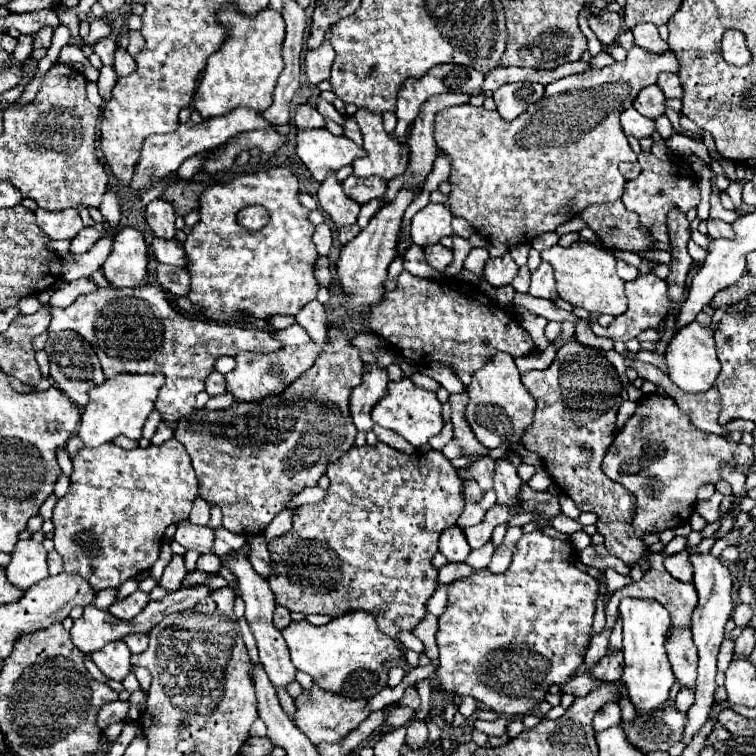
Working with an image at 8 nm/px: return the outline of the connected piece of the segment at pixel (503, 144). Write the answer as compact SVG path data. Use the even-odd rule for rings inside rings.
M632 47L622 63L588 69L584 75L568 75L550 83L544 97L514 121L504 121L498 111L474 107L470 103L438 111L434 139L440 149L452 155L450 211L464 217L478 235L506 245L516 245L532 239L536 233L554 231L568 219L568 213L578 213L594 203L620 199L626 179L618 171L618 165L622 161L636 161L636 153L630 149L624 131L620 131L620 111L632 107L636 95L644 87L656 83L658 71L676 73L678 69L680 63L674 59L674 51L670 49L660 55L650 55L642 47Z

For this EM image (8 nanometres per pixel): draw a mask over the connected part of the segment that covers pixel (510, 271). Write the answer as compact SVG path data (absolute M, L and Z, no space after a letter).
M506 253L504 257L492 257L492 261L488 261L488 265L484 267L482 275L484 279L492 285L492 287L504 287L510 285L512 279L518 273L518 265L512 261L510 253Z

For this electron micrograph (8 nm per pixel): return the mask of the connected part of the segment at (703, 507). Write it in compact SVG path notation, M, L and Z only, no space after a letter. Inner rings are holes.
M716 491L708 501L700 501L700 503L696 505L696 511L698 511L708 523L712 523L712 521L716 521L716 519L720 517L720 501L722 501L722 495Z

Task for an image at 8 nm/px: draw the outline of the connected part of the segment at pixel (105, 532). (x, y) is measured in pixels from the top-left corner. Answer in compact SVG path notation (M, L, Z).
M176 439L162 445L150 445L148 449L124 451L114 443L100 445L96 449L80 449L74 459L74 473L70 477L68 493L58 499L54 507L54 545L64 559L64 571L84 577L94 591L118 587L122 581L148 571L158 559L164 529L176 519L186 519L192 501L198 493L198 479L186 447Z

